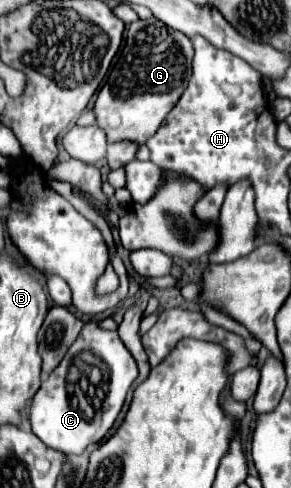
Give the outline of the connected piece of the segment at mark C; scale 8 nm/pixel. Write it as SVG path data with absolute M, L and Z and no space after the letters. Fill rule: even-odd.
M86 322L82 332L78 334L78 340L72 344L64 360L48 376L48 380L42 382L38 394L32 400L30 406L32 432L46 446L58 452L82 454L88 444L100 442L108 434L108 430L118 418L118 412L122 410L126 392L136 376L138 376L138 368L134 364L134 358L130 356L130 352L126 350L118 334L100 328L98 322ZM84 350L90 350L92 354L100 356L102 364L96 366L96 362L88 362L90 366L84 364L80 368L80 352ZM70 368L78 368L78 382L68 376ZM80 378L84 380L82 386L80 386Z

